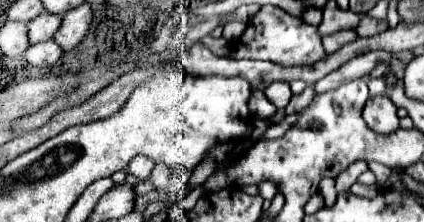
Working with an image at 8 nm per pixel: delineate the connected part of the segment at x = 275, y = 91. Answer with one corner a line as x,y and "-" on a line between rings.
274,82
266,88
266,98
276,106
276,108
286,108
292,92
290,92
290,86
286,82

